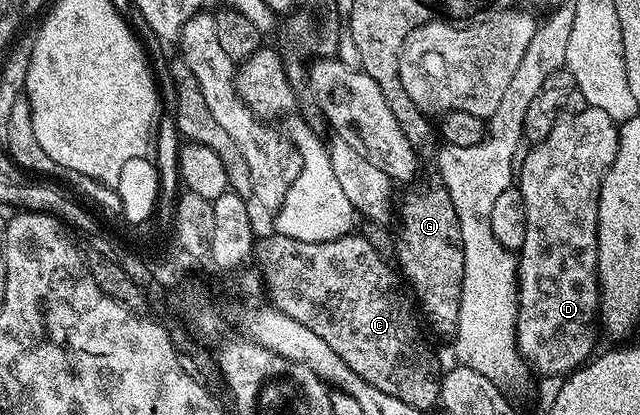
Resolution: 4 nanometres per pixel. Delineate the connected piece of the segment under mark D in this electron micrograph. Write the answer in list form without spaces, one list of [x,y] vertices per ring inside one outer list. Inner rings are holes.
[[[586,106],[582,112],[555,125],[546,138],[531,147],[524,163],[523,158],[519,163],[518,186],[526,208],[526,240],[518,252],[516,268],[516,347],[535,373],[537,370],[540,374],[567,376],[579,370],[597,349],[596,325],[600,313],[598,196],[605,172],[617,155],[619,139],[619,125],[613,118],[600,108]],[[584,210],[592,210],[592,214],[584,218]]]

